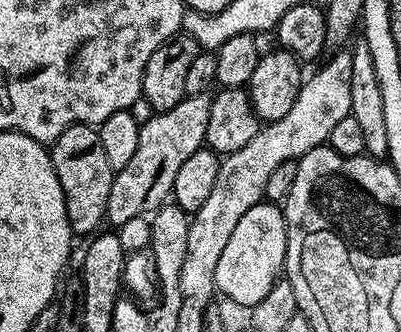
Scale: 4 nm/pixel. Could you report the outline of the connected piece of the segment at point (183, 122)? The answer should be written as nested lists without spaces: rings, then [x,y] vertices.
[[[208,92],[185,96],[174,110],[157,112],[140,125],[138,150],[134,150],[134,158],[130,158],[129,164],[112,177],[106,217],[109,225],[119,226],[129,222],[130,218],[147,217],[171,197],[174,178],[182,162],[205,147],[206,122],[210,122],[211,105],[212,96]]]

